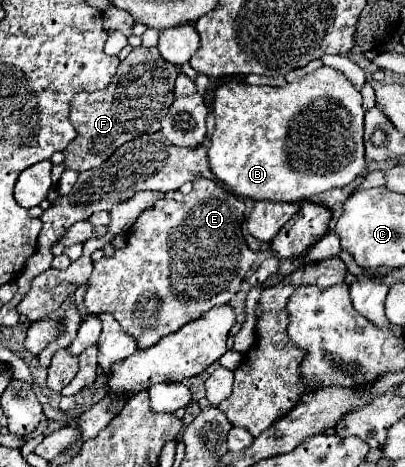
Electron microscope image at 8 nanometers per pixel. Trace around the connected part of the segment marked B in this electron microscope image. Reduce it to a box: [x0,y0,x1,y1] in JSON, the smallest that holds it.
[208,67,366,203]

